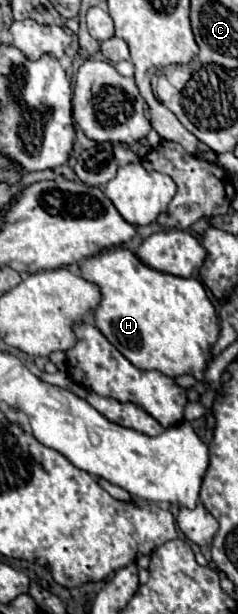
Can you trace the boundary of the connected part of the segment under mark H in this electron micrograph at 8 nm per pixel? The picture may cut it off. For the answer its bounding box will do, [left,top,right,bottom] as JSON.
[81,248,221,382]

